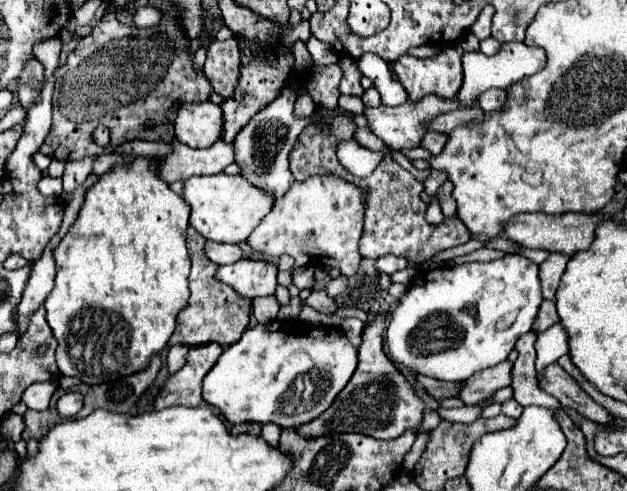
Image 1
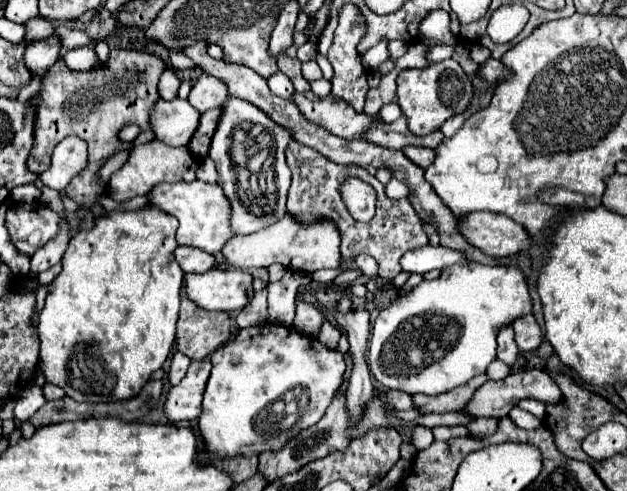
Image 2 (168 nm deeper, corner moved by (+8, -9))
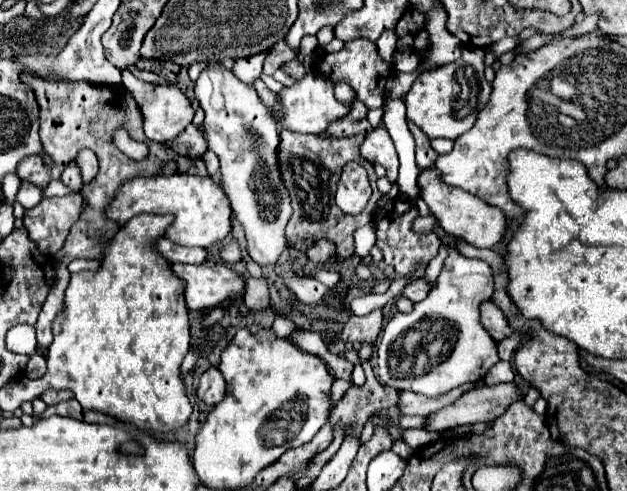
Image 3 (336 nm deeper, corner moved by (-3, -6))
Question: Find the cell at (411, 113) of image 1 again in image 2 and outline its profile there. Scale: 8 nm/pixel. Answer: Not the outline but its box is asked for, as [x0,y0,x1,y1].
[295,90,377,140]

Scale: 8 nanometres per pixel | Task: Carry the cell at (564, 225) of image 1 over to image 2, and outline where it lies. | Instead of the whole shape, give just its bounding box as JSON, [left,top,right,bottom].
[459,214,533,258]

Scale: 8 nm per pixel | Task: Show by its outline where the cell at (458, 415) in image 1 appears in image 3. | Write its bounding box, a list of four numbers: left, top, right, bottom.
[400,429,440,447]

